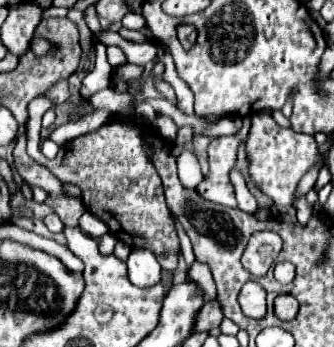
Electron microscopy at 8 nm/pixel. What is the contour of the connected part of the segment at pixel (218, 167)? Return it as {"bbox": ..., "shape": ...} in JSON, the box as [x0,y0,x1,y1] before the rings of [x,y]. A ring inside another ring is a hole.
{"bbox":[197,118,251,208],"shape":[[[241,118],[241,128],[237,134],[231,136],[219,136],[211,140],[207,148],[207,160],[209,160],[209,174],[203,178],[203,182],[197,186],[197,192],[201,198],[209,202],[217,202],[221,206],[235,208],[235,188],[229,180],[231,166],[235,166],[239,144],[247,140],[247,130],[251,128],[251,118]]]}

